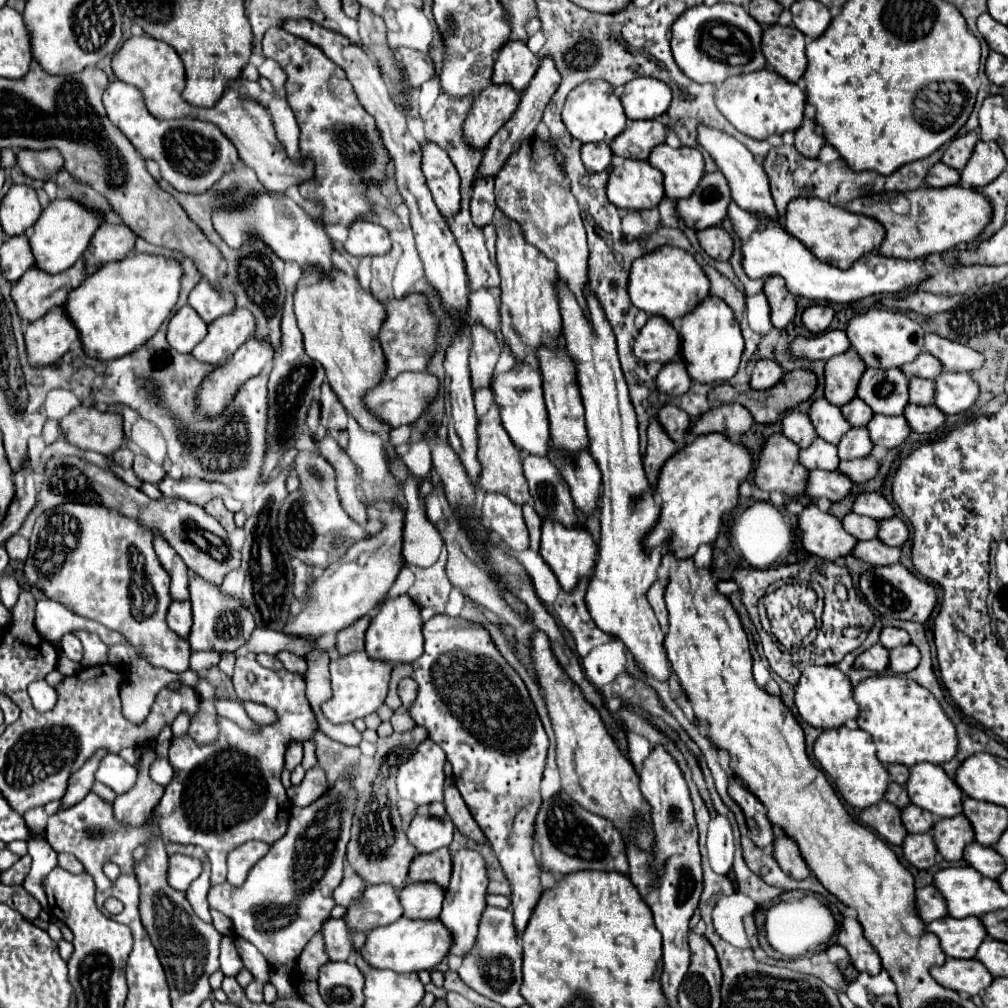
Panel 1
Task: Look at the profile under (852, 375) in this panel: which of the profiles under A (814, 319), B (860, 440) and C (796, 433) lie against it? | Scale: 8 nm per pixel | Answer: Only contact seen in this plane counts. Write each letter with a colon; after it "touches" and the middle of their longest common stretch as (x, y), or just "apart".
A: apart
B: apart
C: apart

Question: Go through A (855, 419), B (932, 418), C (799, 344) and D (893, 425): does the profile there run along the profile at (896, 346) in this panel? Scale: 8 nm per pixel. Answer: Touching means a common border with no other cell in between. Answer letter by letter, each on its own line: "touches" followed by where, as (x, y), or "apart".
A: apart
B: apart
C: touches (847, 338)
D: apart

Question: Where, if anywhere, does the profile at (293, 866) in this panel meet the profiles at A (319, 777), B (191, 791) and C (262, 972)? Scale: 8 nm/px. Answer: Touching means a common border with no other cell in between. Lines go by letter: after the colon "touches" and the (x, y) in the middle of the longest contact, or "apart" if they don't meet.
A: touches (314, 801)
B: touches (287, 826)
C: touches (255, 947)

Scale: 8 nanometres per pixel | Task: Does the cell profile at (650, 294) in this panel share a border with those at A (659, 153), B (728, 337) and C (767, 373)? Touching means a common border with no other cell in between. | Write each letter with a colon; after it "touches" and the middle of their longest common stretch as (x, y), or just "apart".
A: apart
B: touches (694, 309)
C: apart

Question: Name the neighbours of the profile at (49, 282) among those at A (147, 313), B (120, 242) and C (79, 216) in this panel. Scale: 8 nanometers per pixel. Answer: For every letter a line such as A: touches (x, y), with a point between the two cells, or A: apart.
A: touches (74, 289)
B: touches (84, 265)
C: touches (58, 271)

